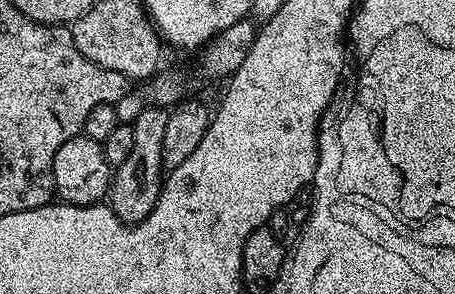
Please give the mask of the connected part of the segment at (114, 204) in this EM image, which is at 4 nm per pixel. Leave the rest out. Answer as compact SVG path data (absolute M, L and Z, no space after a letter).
M147 108L143 110L132 123L133 139L135 141L131 146L131 155L127 158L127 162L123 162L123 166L119 166L111 176L111 183L107 193L107 203L113 209L114 214L119 217L124 224L138 224L143 217L151 214L151 210L155 206L155 202L161 193L162 166L160 159L161 151L163 150L163 134L161 133L167 127L167 118L169 112L164 108Z

